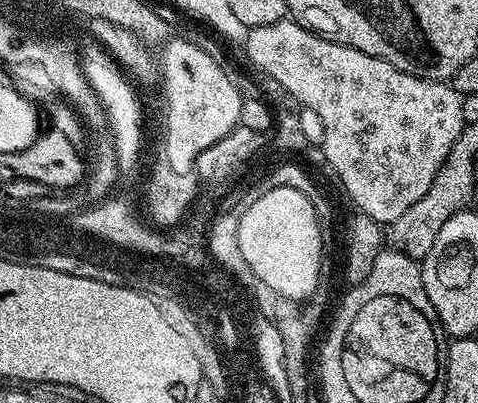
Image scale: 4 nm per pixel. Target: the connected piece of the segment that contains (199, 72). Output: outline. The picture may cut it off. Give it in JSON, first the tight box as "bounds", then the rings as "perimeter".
{"bounds":[162,43,244,171],"perimeter":[[[175,43],[175,47],[162,48],[167,53],[167,92],[171,95],[171,127],[168,129],[169,138],[166,152],[169,153],[171,163],[175,163],[175,171],[196,170],[196,163],[201,153],[217,145],[215,139],[223,141],[231,131],[240,126],[239,118],[244,112],[244,96],[239,96],[233,80],[227,76],[220,60],[205,51],[197,43],[193,47],[183,47],[183,43]]]}

